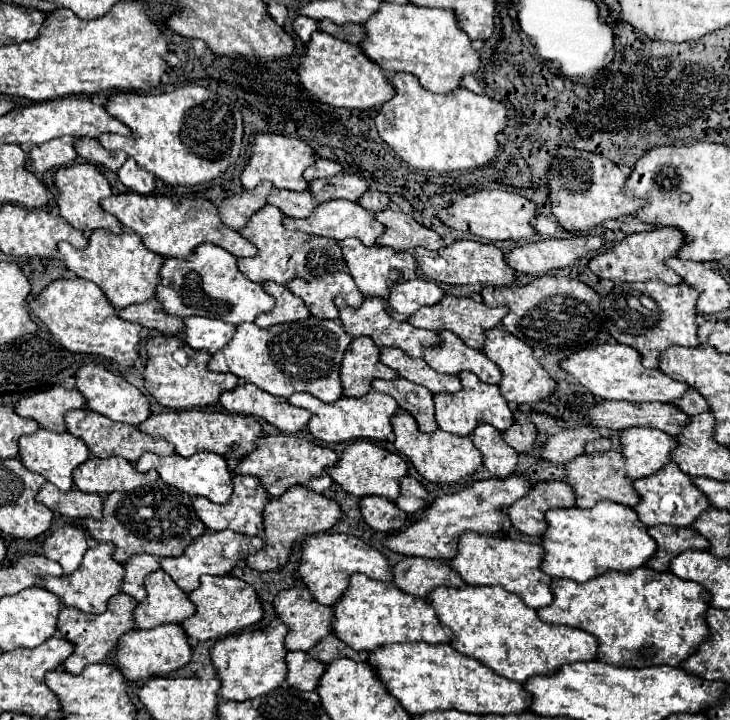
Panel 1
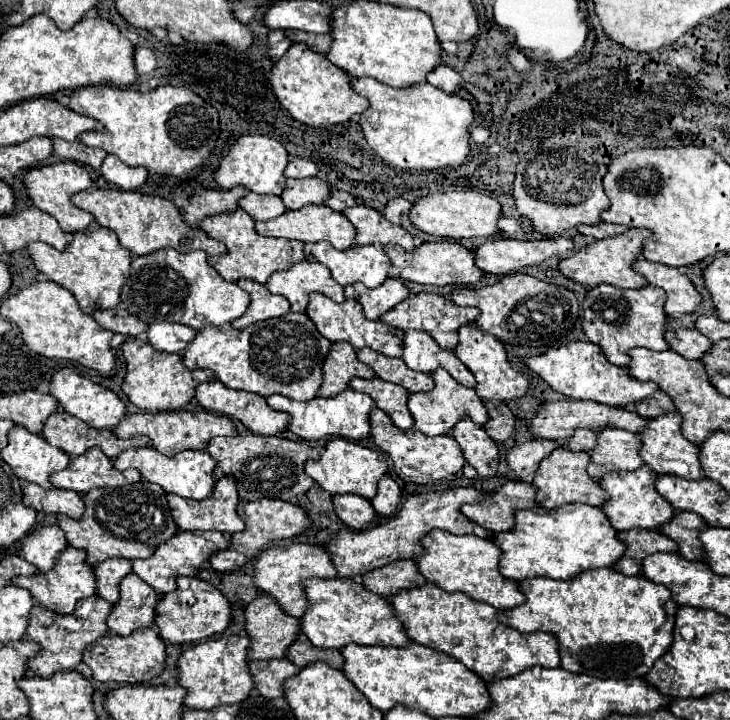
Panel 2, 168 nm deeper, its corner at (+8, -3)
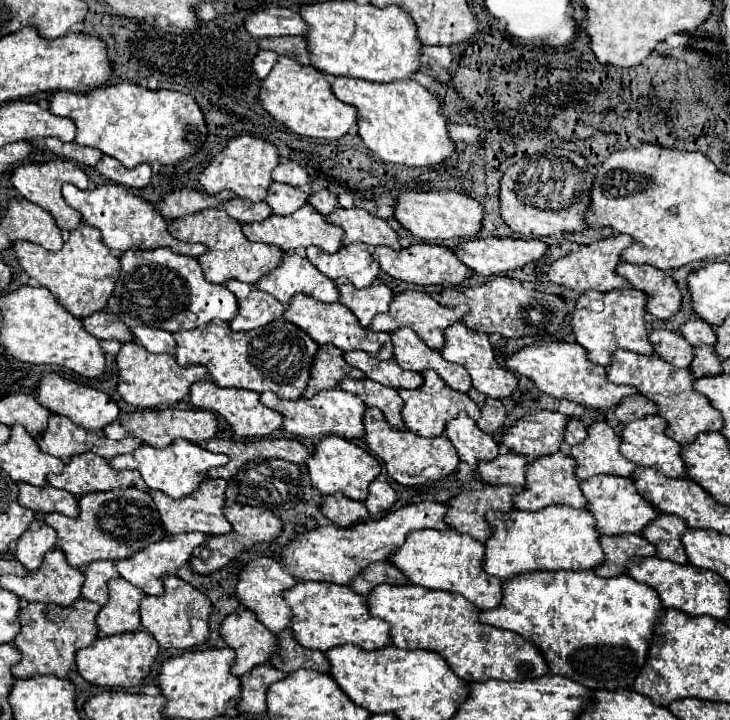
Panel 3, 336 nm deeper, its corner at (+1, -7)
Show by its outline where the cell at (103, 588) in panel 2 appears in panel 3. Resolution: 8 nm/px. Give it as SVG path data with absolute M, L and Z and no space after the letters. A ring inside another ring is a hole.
M92 561L90 565L86 565L86 569L82 569L82 573L82 597L92 603L104 605L108 601L108 581L118 577L118 573L114 573L114 561Z

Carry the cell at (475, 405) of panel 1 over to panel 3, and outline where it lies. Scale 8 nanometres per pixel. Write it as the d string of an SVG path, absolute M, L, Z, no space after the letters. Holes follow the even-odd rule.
M422 371L422 377L424 377L424 383L418 387L418 389L398 389L398 395L402 397L404 405L402 405L402 421L404 425L416 433L416 435L424 435L424 437L438 437L444 433L444 427L450 419L458 417L460 411L466 411L472 419L478 419L480 417L480 409L478 405L466 395L466 393L460 393L460 391L454 391L450 389L444 381L440 381L438 373L436 371Z

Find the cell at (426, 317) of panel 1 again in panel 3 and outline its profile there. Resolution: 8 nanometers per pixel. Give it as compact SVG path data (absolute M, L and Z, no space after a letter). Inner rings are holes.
M402 291L396 293L390 301L390 309L388 313L380 313L378 317L374 317L374 321L370 321L368 329L372 331L396 331L400 327L412 327L416 331L416 335L430 347L430 349L442 349L444 345L444 329L450 327L452 323L462 321L464 313L468 311L468 305L456 305L456 307L442 307L438 301L434 301L432 297L428 297L426 293L420 291Z

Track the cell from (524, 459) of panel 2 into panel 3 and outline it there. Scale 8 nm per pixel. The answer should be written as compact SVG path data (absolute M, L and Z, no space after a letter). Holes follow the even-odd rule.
M516 453L498 455L494 461L478 461L476 477L488 485L524 485L528 459Z

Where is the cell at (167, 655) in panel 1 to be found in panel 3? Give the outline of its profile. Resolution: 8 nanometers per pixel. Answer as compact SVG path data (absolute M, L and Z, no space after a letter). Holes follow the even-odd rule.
M130 631L130 633L100 637L92 645L76 653L76 671L92 685L122 687L122 689L138 687L142 679L148 675L150 667L154 665L158 649L160 649L158 643L146 631L134 631L134 633Z

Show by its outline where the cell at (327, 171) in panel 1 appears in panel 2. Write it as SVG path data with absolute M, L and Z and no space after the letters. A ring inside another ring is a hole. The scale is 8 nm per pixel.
M291 157L287 169L285 169L287 177L315 177L317 175L317 165L311 159L299 159L299 157Z

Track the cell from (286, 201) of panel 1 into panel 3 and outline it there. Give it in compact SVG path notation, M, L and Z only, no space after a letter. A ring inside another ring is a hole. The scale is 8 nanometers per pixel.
M228 199L222 203L222 209L240 223L264 221L266 217L272 215L270 207L264 201L254 203L254 201L246 201L246 199Z

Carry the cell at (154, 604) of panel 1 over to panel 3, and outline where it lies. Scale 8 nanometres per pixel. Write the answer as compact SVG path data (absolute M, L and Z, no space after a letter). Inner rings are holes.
M122 577L108 581L108 603L96 615L102 635L116 635L140 629L140 601L146 595Z

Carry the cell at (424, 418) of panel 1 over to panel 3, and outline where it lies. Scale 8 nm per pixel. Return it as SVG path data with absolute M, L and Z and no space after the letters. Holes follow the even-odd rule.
M350 377L342 379L340 387L348 393L358 395L366 403L366 407L378 407L386 415L386 421L394 429L406 429L406 425L402 423L402 415L400 415L402 401L400 401L400 395L392 387L384 387L384 385L370 381L370 379L356 381Z

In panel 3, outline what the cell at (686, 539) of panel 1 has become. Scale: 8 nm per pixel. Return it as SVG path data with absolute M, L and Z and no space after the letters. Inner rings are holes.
M616 535L600 537L604 549L604 561L594 569L598 577L616 577L626 573L626 563L630 557L654 555L654 545L650 545L642 535Z

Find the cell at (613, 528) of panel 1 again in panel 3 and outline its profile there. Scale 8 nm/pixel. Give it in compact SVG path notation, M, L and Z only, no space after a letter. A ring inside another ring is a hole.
M550 505L540 511L490 511L486 513L492 535L486 539L486 559L482 567L486 573L510 579L524 571L540 569L594 569L604 559L600 547L600 535L594 529L596 521L586 509L574 509L566 505Z

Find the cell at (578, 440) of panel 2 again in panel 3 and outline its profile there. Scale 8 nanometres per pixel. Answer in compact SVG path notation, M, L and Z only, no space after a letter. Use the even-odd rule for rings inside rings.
M570 417L570 425L566 425L566 433L564 433L564 441L568 445L578 445L582 443L586 437L586 427L578 417Z

